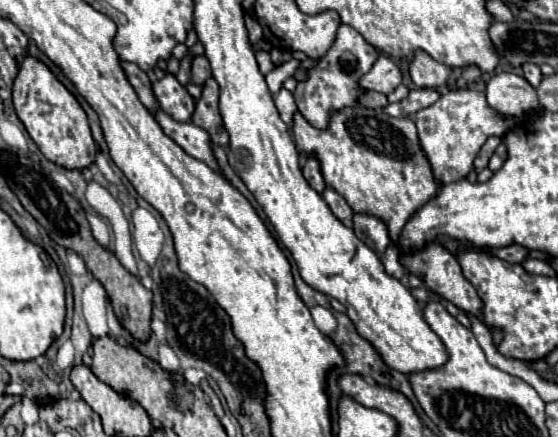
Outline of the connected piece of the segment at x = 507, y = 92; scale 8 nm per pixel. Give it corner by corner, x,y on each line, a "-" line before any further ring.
496,74
486,88
488,104
508,116
526,116
540,110
536,90
518,74

